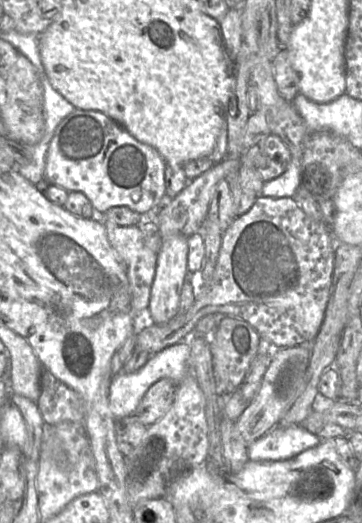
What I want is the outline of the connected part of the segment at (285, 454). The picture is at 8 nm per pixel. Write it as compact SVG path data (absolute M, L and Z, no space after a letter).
M275 426L248 445L249 459L253 461L282 461L315 447L320 438L301 426Z

